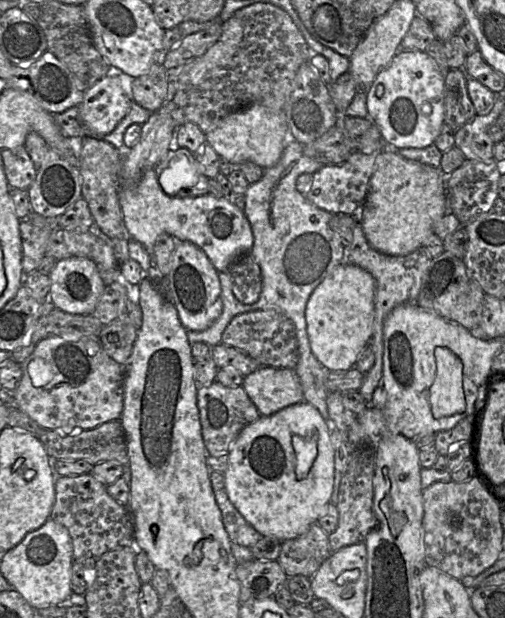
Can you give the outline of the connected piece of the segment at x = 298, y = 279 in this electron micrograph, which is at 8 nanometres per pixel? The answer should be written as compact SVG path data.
M293 141L284 148L283 154L275 166L264 168L264 175L262 178L253 184L249 184L244 194L244 214L251 226L254 242L252 249L247 255L250 255L260 267L262 290L259 299L251 305L240 303L231 290L231 281L228 273L218 272L222 300L221 314L207 329L203 331L186 330L186 332L190 345L196 342L203 342L208 346L213 347L221 343L223 331L236 315L257 310L275 310L285 315L295 326L299 360L294 370L302 386L304 401L313 405L320 412L324 420L329 421L326 403L328 391L324 385L326 374L329 371L315 358L311 351L306 329L305 309L313 290L336 266L345 262L346 248L341 243L338 235L330 229L329 221L333 214L315 206L296 188L297 178L301 174L313 174L322 166L322 163L304 154L303 145L301 143Z

